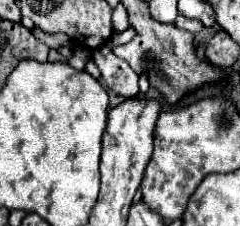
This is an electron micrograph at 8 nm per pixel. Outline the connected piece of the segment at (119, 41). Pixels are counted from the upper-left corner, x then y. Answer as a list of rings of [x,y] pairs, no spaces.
[[[129,27],[124,32],[122,32],[120,34],[114,34],[113,36],[111,36],[111,39],[109,39],[109,41],[107,41],[106,45],[109,48],[113,49],[113,47],[128,43],[129,41],[131,41],[134,38],[135,35],[136,35],[135,30],[131,27]]]

